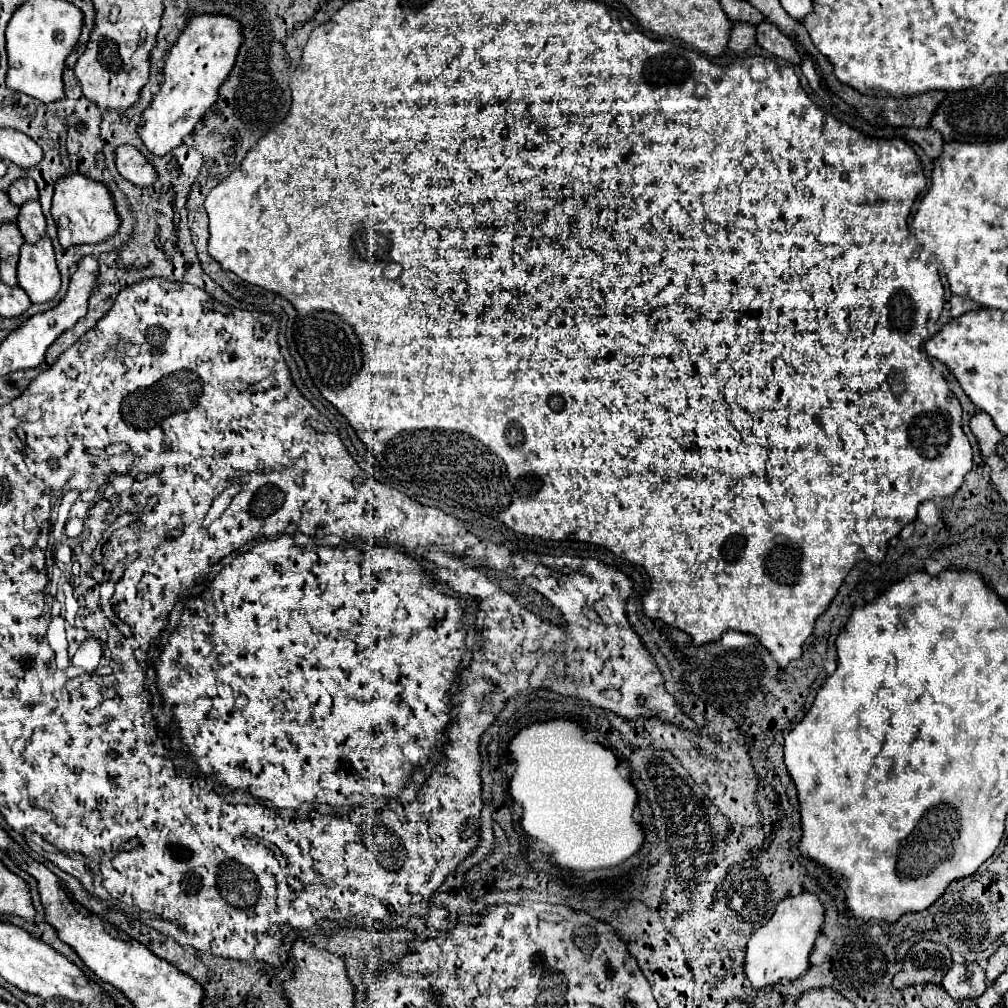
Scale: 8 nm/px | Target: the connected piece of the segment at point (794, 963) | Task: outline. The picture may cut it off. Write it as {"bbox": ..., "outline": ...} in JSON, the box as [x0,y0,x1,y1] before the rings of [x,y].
{"bbox":[744,893,824,989],"outline":[[[800,893],[796,897],[786,897],[778,903],[772,919],[758,927],[748,943],[744,955],[744,975],[748,977],[752,989],[762,989],[776,985],[782,979],[796,979],[808,971],[808,957],[814,947],[814,941],[820,933],[824,921],[824,907],[814,893]]]}

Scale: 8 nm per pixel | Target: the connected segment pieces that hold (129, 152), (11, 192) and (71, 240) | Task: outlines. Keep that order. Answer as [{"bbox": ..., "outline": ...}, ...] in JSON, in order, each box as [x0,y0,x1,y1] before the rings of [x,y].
[{"bbox":[116,145,156,187],"outline":[[[120,145],[116,149],[116,169],[124,179],[140,187],[148,187],[156,181],[156,169],[142,157],[136,147],[130,145]]]},{"bbox":[8,177,38,205],"outline":[[[22,177],[22,179],[16,179],[8,187],[8,197],[14,205],[22,205],[26,201],[36,201],[38,199],[38,187],[30,177]]]},{"bbox":[52,173,120,247],"outline":[[[82,173],[62,177],[62,181],[58,181],[54,185],[52,217],[54,217],[54,221],[58,221],[58,241],[62,247],[82,245],[82,243],[98,243],[98,241],[114,235],[118,231],[118,225],[120,225],[120,219],[114,211],[112,195],[106,189],[106,185],[86,177]]]}]

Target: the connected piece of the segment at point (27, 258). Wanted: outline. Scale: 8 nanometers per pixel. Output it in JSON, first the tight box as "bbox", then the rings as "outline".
{"bbox":[18,235,60,303],"outline":[[[44,235],[36,245],[24,243],[20,249],[20,261],[18,261],[18,285],[28,293],[32,303],[46,303],[50,301],[58,289],[60,289],[60,273],[56,267],[56,257],[50,239]]]}

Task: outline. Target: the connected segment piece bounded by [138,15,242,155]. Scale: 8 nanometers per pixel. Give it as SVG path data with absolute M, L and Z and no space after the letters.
M200 15L200 17L194 17L194 19L188 21L188 25L180 33L178 41L168 51L168 57L164 61L164 69L162 69L162 77L164 79L162 79L160 91L154 95L152 103L148 105L148 109L144 109L142 119L140 119L138 135L144 141L144 145L148 147L150 153L154 153L154 155L166 155L166 153L174 151L176 147L180 147L182 141L184 141L184 137L194 131L196 123L216 103L216 99L218 99L218 87L224 83L224 79L228 77L228 73L232 71L240 45L242 45L240 23L234 21L234 19L230 19L230 17Z

